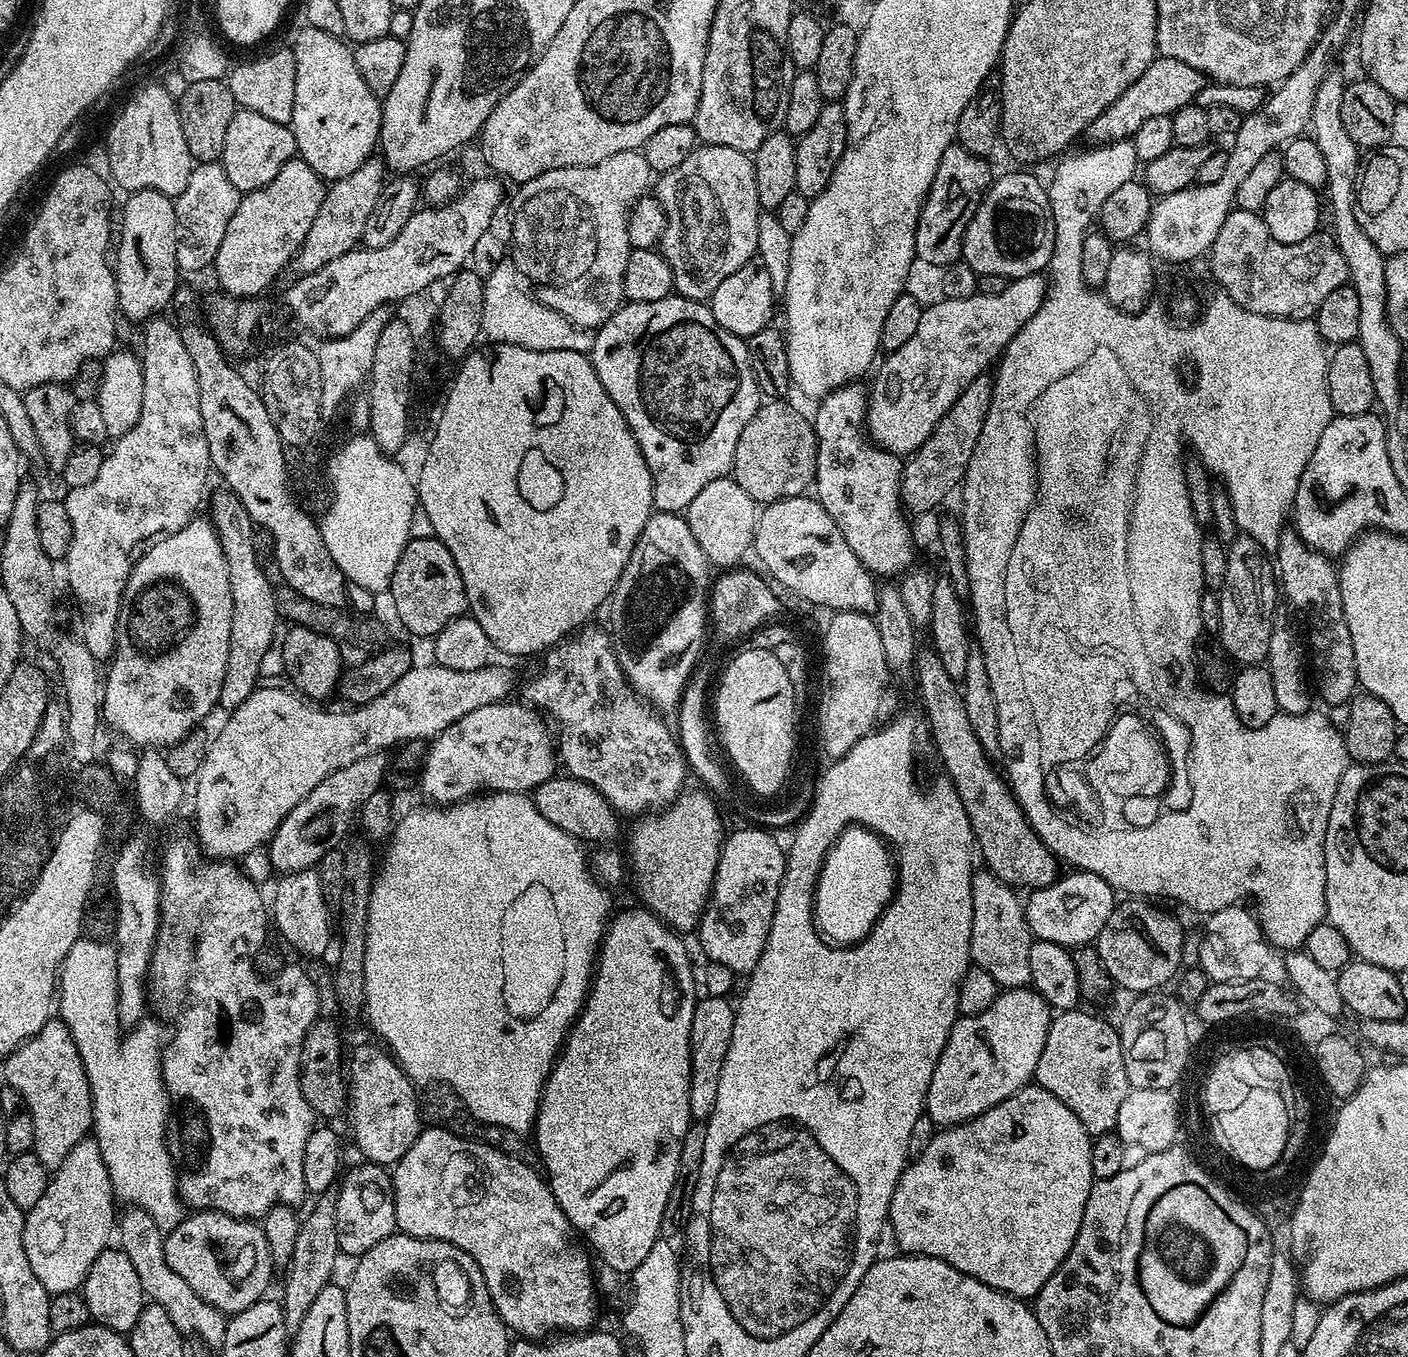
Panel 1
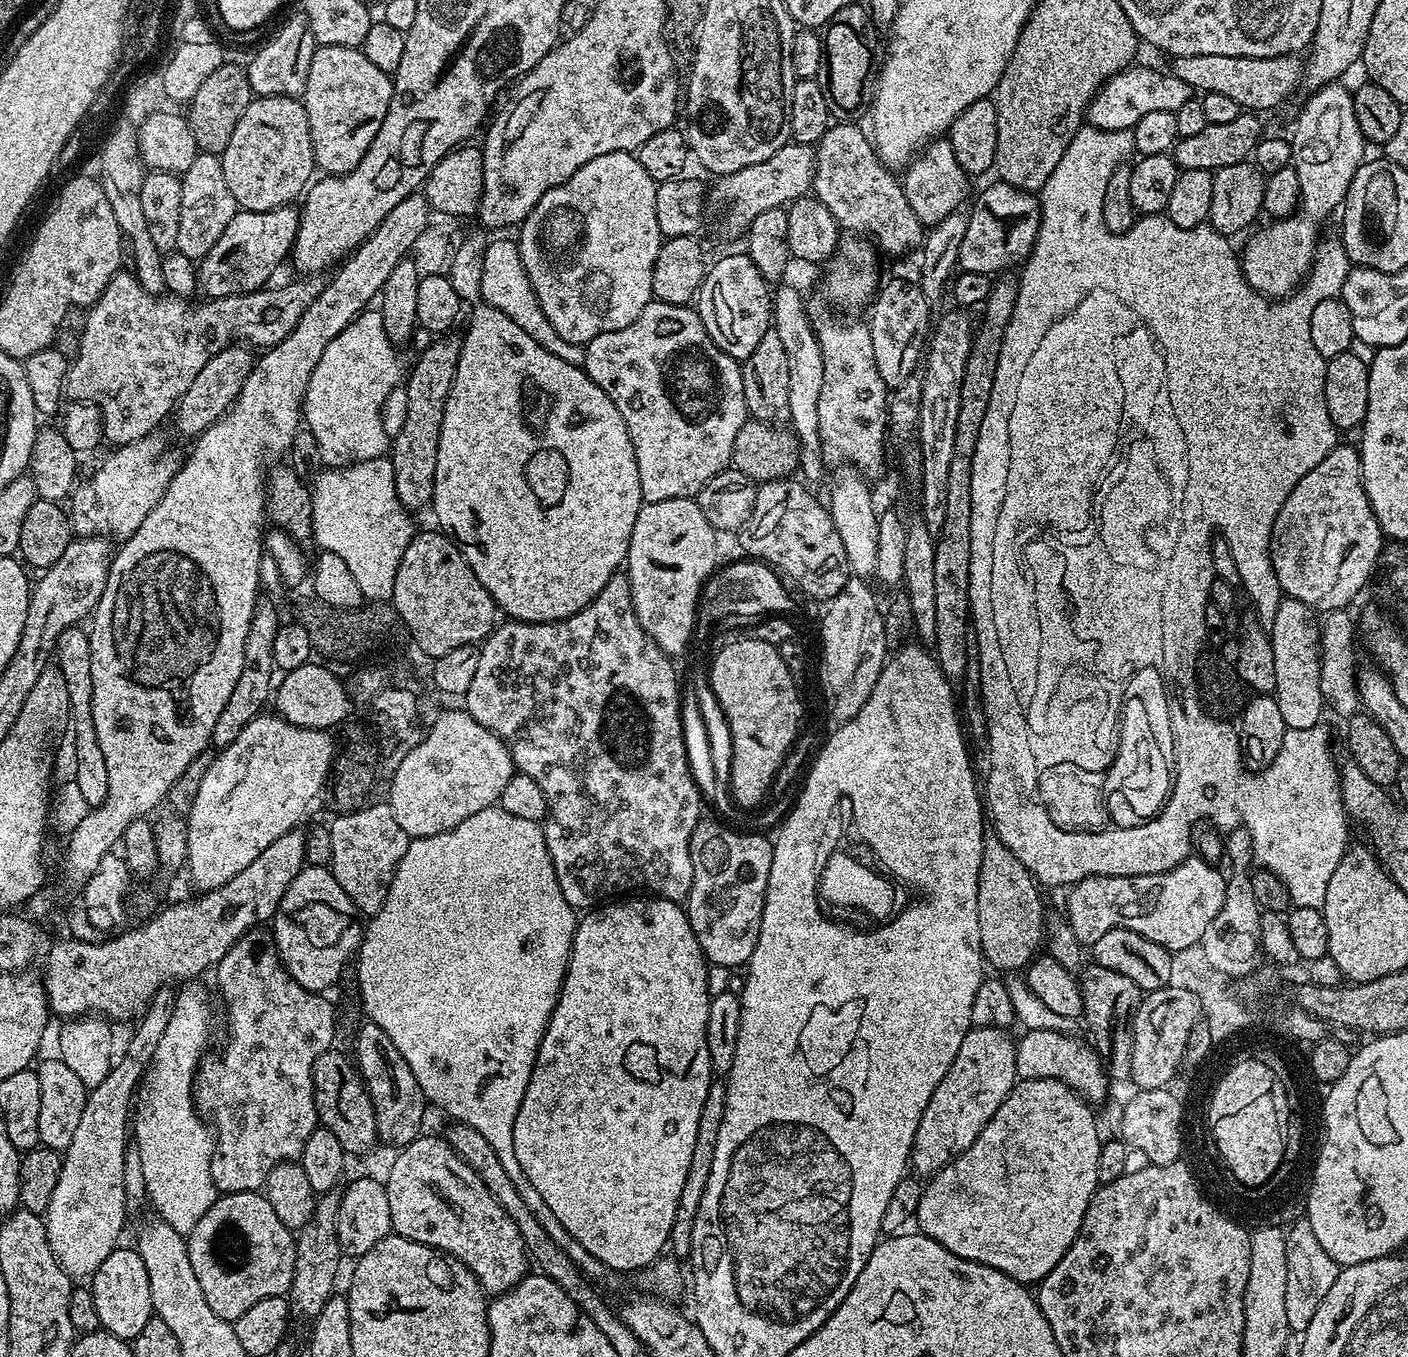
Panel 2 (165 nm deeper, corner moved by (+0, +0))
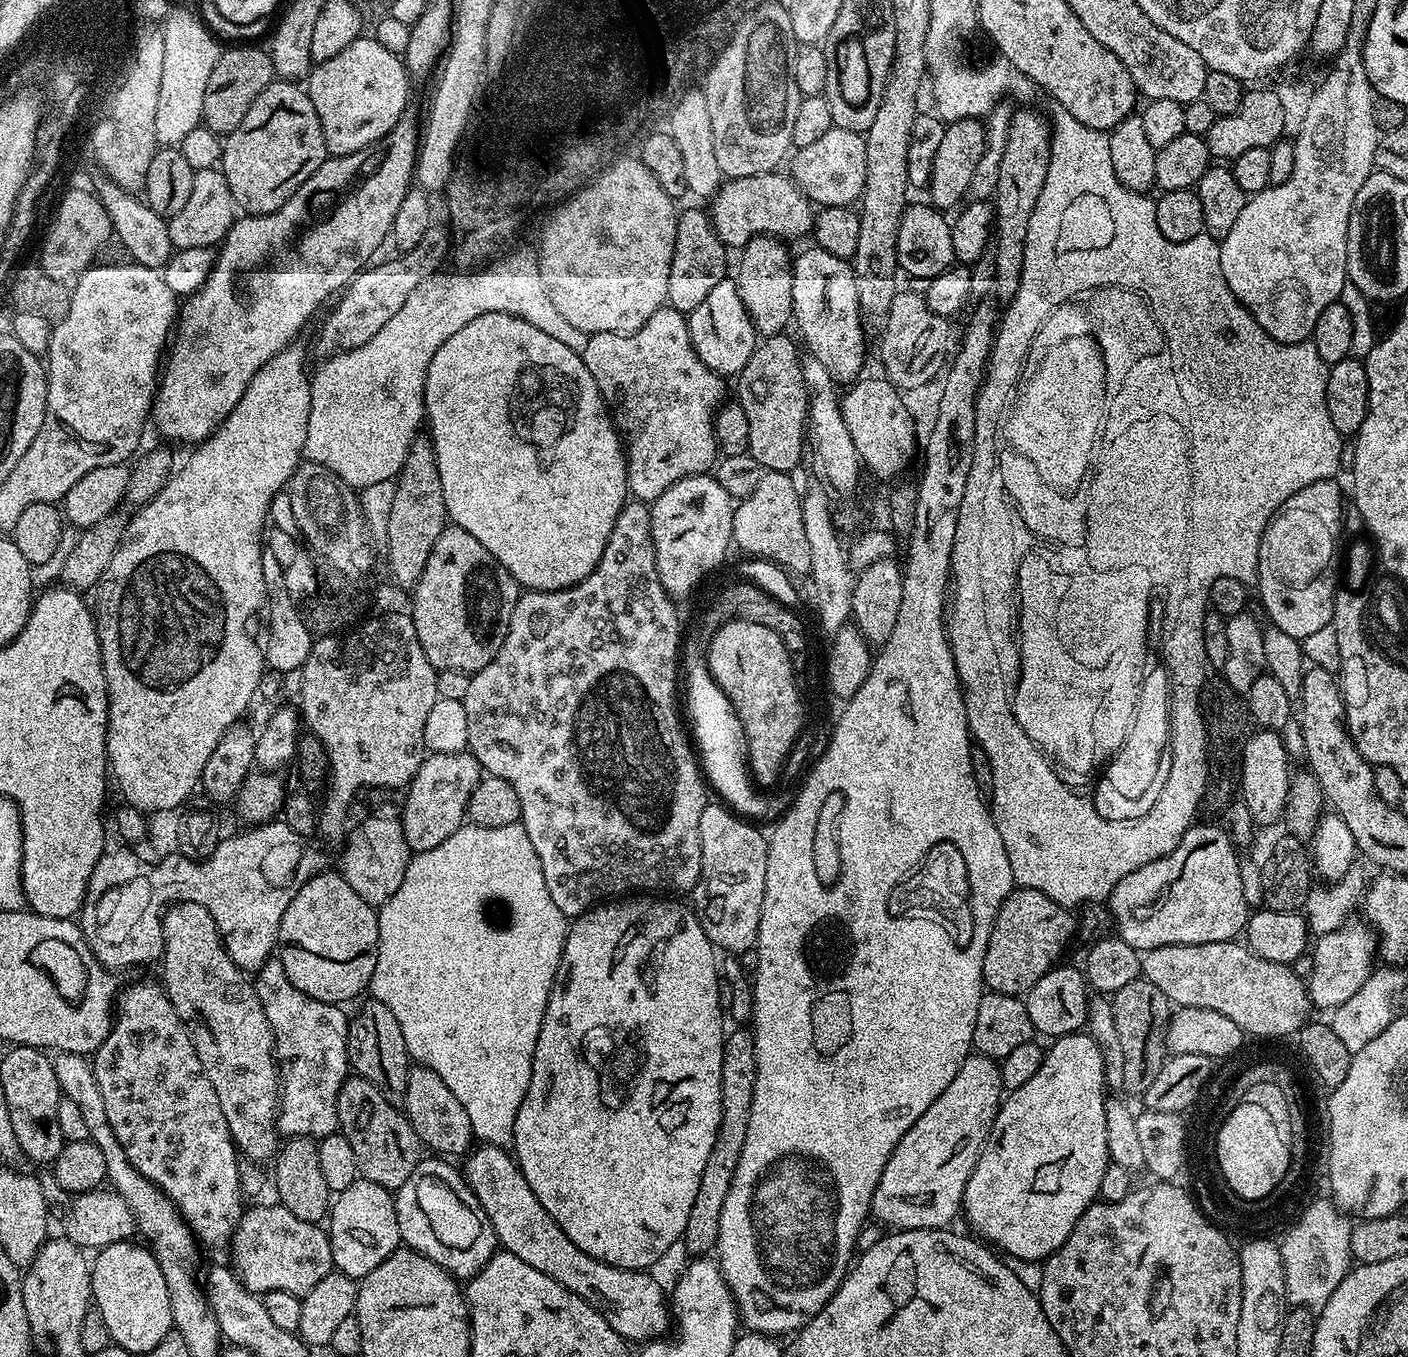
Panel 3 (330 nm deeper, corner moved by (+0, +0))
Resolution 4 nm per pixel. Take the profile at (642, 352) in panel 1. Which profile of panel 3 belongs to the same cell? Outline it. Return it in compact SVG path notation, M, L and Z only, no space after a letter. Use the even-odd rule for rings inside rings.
M665 306L629 336L613 332L591 333L582 355L586 370L594 374L594 382L622 437L628 458L628 491L637 501L657 500L667 488L674 486L674 482L707 473L713 467L718 449L712 422L716 418L717 408L725 399L725 381L710 370L702 358L698 358L685 313Z

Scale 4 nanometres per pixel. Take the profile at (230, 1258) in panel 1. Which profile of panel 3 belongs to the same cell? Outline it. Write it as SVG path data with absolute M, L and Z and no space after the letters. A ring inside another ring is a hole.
M279 1202L260 1204L257 1208L249 1207L240 1217L240 1225L230 1241L231 1248L231 1267L244 1283L244 1287L257 1294L286 1290L290 1294L303 1297L305 1292L314 1290L314 1286L318 1286L318 1282L322 1282L322 1278L326 1278L328 1272L333 1271L327 1231L320 1224L311 1224L302 1218L294 1218L294 1214L290 1214L290 1210L286 1210Z

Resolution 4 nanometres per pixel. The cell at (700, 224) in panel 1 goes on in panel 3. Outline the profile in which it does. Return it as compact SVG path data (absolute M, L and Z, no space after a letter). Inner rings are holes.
M833 126L810 146L799 149L791 157L790 175L808 199L826 208L847 208L864 195L866 182L866 146L859 132Z

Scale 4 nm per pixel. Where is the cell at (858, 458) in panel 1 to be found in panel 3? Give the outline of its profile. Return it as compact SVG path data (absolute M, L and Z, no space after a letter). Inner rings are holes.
M811 246L792 262L792 318L794 328L800 331L799 339L804 339L803 347L841 385L847 386L861 375L864 368L864 324L860 321L860 303L856 272L851 263L819 246Z

